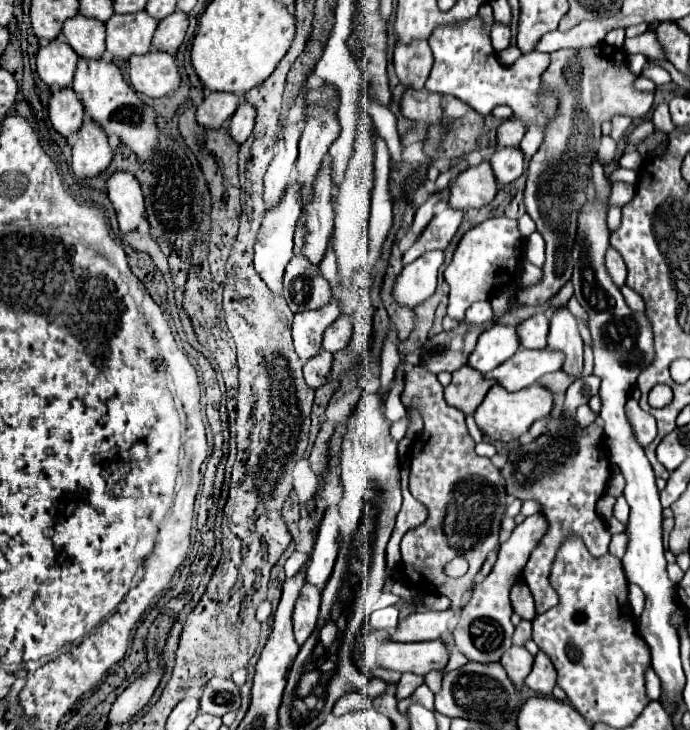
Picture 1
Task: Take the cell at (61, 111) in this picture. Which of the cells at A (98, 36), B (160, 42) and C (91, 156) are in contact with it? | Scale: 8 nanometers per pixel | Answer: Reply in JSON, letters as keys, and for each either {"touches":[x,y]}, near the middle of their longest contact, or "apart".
{"A":"apart","B":"apart","C":{"touches":[79,127]}}

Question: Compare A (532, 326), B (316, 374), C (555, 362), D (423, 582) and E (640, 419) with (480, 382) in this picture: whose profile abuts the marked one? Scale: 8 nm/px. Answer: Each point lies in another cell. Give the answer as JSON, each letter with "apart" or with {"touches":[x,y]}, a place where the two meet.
{"A":"apart","B":"apart","C":{"touches":[488,379]},"D":{"touches":[451,405]},"E":"apart"}

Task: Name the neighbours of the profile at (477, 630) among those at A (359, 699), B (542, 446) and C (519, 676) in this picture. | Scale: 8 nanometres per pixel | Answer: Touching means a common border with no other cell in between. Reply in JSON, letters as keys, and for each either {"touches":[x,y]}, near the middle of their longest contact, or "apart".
{"A":"apart","B":{"touches":[535,544]},"C":{"touches":[504,651]}}

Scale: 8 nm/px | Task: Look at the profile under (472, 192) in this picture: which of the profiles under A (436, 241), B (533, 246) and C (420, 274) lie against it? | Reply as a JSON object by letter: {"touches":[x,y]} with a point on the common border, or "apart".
{"A":{"touches":[453,208]},"B":"apart","C":"apart"}

